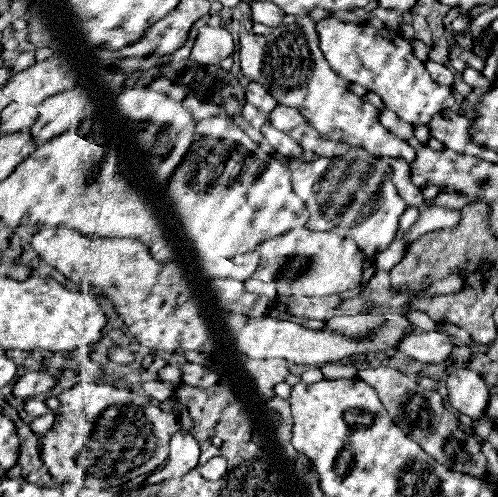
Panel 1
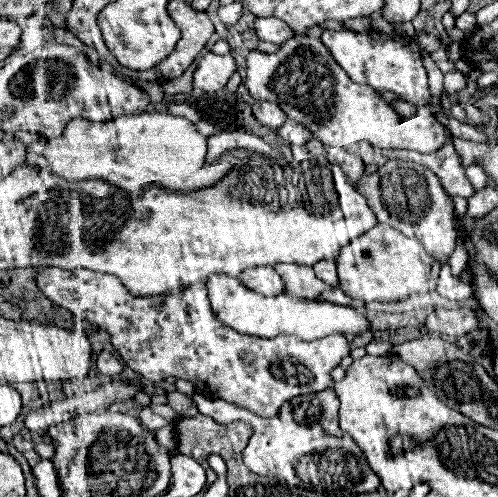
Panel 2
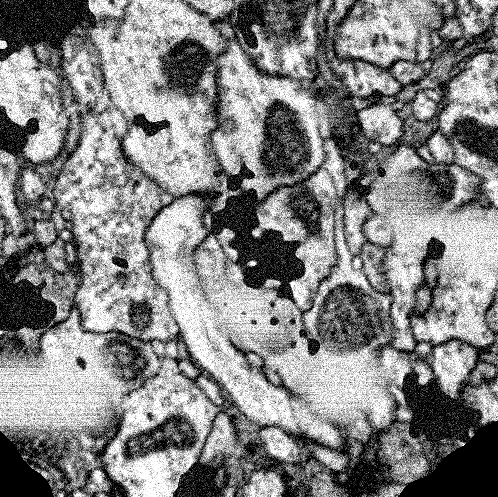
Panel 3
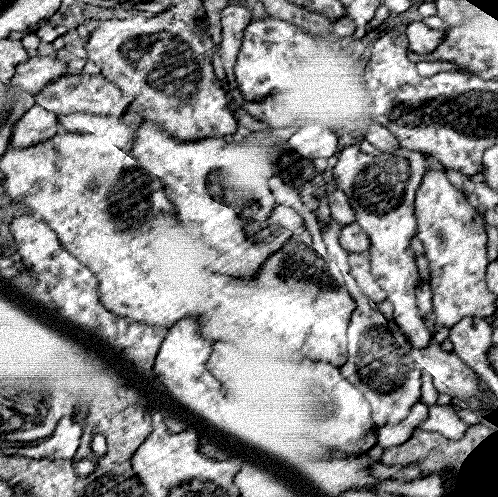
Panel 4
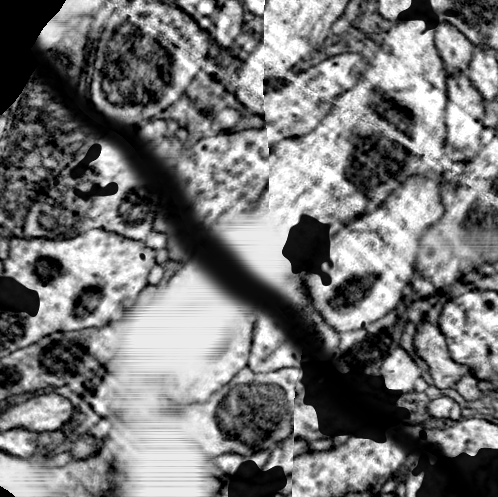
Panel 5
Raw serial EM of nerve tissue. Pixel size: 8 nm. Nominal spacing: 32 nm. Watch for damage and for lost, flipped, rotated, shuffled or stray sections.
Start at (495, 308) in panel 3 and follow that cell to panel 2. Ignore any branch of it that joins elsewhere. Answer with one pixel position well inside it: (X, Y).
(455, 82)

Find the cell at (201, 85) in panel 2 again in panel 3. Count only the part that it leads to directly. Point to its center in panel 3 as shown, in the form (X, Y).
(379, 124)

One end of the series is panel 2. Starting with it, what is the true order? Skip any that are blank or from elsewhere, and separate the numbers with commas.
2, 5, 1, 4, 3

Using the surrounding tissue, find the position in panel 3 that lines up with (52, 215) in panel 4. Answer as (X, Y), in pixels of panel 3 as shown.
(106, 52)

